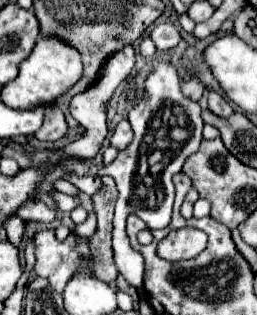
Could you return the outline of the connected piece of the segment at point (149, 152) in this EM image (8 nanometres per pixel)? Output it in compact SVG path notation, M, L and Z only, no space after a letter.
M158 62L144 82L144 96L134 104L128 114L128 122L134 128L132 144L116 156L110 166L104 166L98 176L112 176L118 188L112 248L114 262L120 274L134 286L142 286L144 258L138 254L126 234L126 216L136 214L142 218L168 218L172 216L174 184L172 176L182 172L182 166L190 154L194 154L202 142L202 116L198 102L192 102L180 92L178 70L170 62Z

